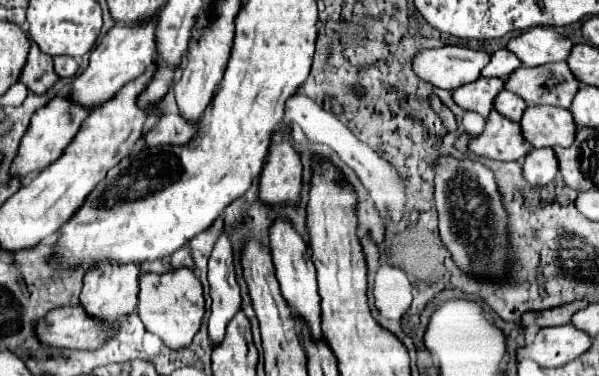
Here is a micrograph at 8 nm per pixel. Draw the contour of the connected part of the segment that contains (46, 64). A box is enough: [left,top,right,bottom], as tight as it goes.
[21,43,57,95]

